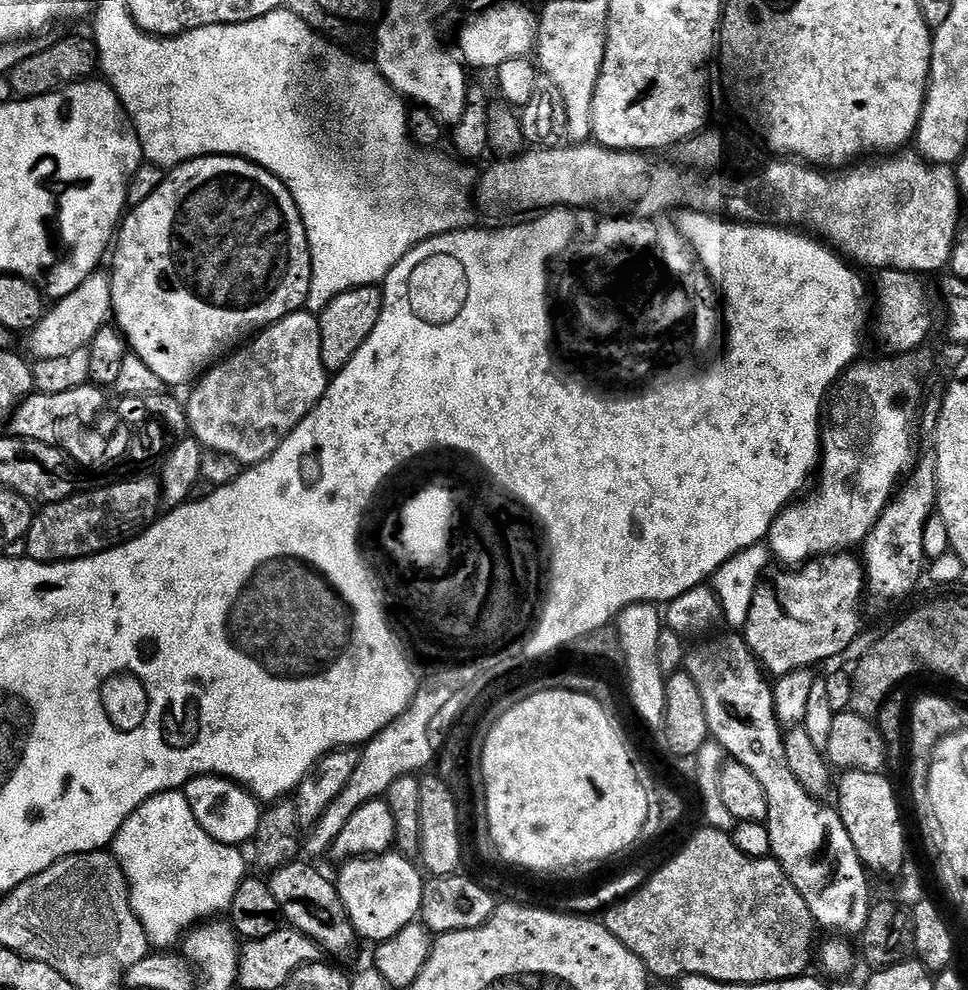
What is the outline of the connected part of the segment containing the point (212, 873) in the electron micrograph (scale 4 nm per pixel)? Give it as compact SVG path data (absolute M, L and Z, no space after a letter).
M173 790L171 792L159 792L160 800L154 799L152 796L149 804L148 801L142 802L142 806L138 806L138 810L134 810L134 814L130 814L130 818L126 818L128 828L120 827L115 840L110 845L111 855L116 857L120 868L124 871L124 876L128 880L128 893L132 895L132 909L135 910L137 918L142 922L142 926L148 935L148 943L153 949L168 950L173 946L171 944L179 945L182 937L191 932L193 928L197 927L201 922L207 921L209 918L216 918L219 912L227 913L232 907L235 894L238 892L239 884L245 879L248 871L248 864L244 861L244 856L239 847L230 844L220 844L214 838L210 838L210 834L206 834L206 830L202 830L202 826L198 826L198 818L194 818L194 810L190 810L190 802L186 802L186 798L180 800L183 791Z

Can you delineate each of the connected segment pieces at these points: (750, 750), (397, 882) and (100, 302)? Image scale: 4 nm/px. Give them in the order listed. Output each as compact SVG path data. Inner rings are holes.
M728 635L732 636L720 636L709 644L698 645L693 652L691 650L685 655L682 665L683 671L687 672L690 678L694 678L698 694L702 694L711 739L716 741L735 763L750 770L750 774L754 774L765 791L771 855L782 866L798 894L802 894L813 921L819 927L821 924L822 927L829 928L832 931L829 933L843 934L848 938L859 937L867 924L868 912L874 903L874 896L868 889L870 872L855 852L854 843L851 842L850 834L847 833L837 809L832 806L827 808L827 803L810 795L798 782L793 770L790 770L784 749L785 733L776 716L773 685L743 635Z
M393 850L380 856L365 856L347 861L334 883L357 933L373 942L394 938L419 917L423 902L425 877L412 865L409 857Z
M97 270L78 286L69 296L59 297L56 304L45 311L40 323L31 329L27 337L36 360L53 360L66 358L66 354L74 354L74 350L88 348L101 327L110 320L112 305L112 281L103 271ZM32 336L32 337L31 337Z

